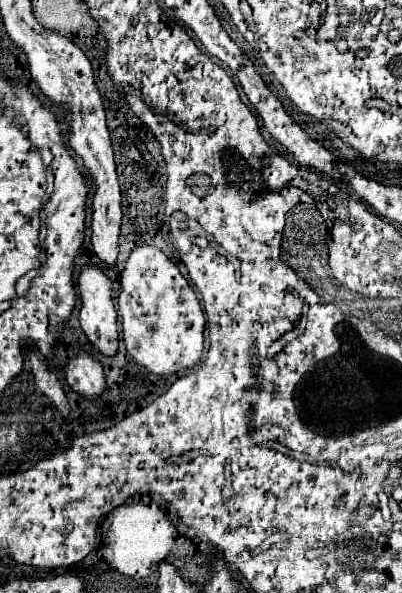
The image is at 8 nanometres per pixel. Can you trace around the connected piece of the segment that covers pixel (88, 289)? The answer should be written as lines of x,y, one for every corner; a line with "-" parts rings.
84,264
80,278
78,278
78,290
80,290
80,326
86,332
88,340
106,356
114,356
118,348
118,324
116,324
116,308
112,304
112,280
108,278
106,270
96,264

